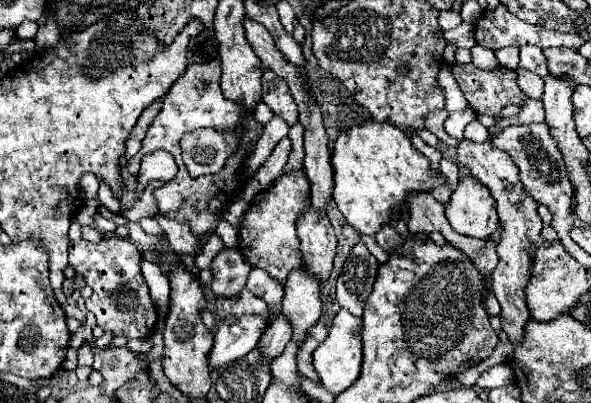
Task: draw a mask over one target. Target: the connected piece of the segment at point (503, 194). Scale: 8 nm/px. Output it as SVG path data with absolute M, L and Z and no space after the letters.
M462 140L458 144L458 162L462 166L466 166L476 176L476 180L480 180L490 190L490 194L496 198L498 216L500 216L500 224L502 224L504 232L498 242L500 262L496 266L496 270L492 272L492 292L498 298L500 308L502 308L502 312L500 312L502 330L506 332L508 340L514 346L520 346L524 340L524 326L530 318L526 314L526 296L524 296L524 284L526 284L526 280L530 280L530 256L534 254L536 246L544 244L542 220L536 212L536 202L524 190L518 168L510 160L510 156L506 152L494 148L490 142L476 144L470 140Z

